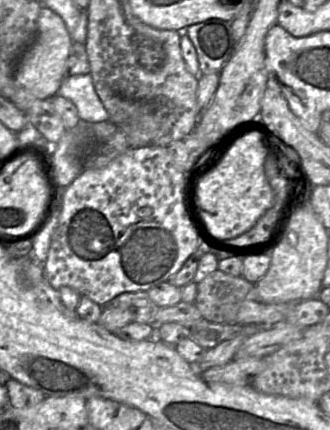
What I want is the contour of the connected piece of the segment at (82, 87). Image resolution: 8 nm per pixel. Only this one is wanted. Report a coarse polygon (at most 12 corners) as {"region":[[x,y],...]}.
{"region":[[90,74],[65,76],[57,94],[81,121],[109,120]]}

